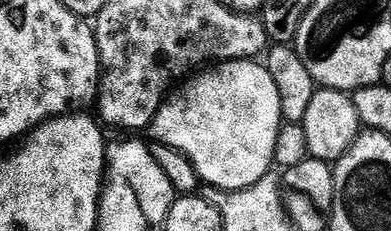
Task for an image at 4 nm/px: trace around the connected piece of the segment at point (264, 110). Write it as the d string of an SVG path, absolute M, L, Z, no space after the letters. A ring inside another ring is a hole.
M249 59L223 61L200 70L196 75L199 75L196 79L188 78L180 91L172 90L164 98L149 128L150 138L180 151L189 160L196 176L200 175L211 187L220 187L223 193L252 187L272 170L277 133L285 122L281 97L277 85L273 85L273 77L269 77L262 62Z

